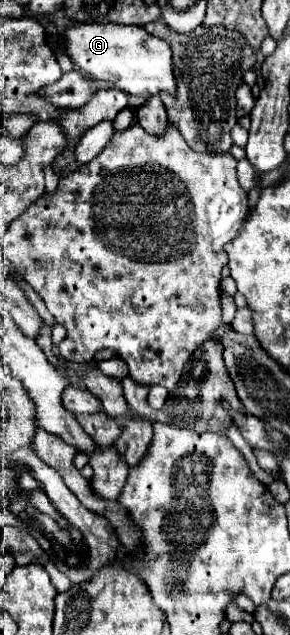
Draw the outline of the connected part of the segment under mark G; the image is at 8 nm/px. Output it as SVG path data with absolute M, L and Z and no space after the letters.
M77 24L63 32L57 40L59 48L71 58L87 78L107 82L131 96L159 96L159 92L175 94L175 78L169 44L151 36L141 26L125 24Z

